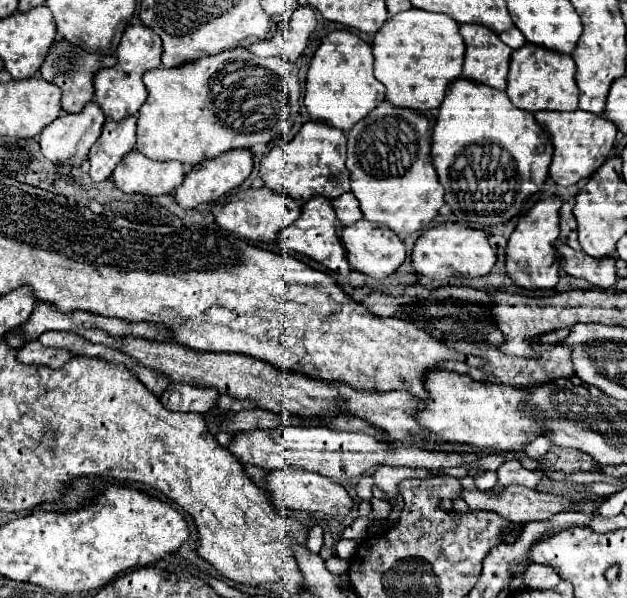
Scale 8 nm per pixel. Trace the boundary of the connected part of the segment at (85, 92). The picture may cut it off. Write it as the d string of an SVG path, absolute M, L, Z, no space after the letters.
M59 38L53 42L49 48L49 54L45 56L45 62L41 64L39 76L47 82L53 82L55 86L61 88L61 106L65 112L81 112L83 106L93 100L95 90L93 90L93 74L101 70L103 66L115 66L117 58L115 56L103 56L103 54L91 54L81 50L79 46L73 46L71 42Z

